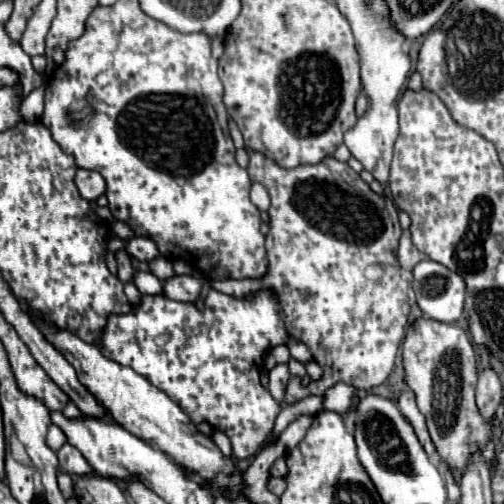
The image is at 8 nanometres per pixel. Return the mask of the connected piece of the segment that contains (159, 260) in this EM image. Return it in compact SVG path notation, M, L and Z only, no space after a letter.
M157 256L149 262L149 270L159 278L159 280L165 280L165 276L173 276L173 266L171 262L165 258L165 256Z

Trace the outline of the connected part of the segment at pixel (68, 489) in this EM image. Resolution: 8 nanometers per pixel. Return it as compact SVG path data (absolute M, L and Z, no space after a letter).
M61 472L57 482L59 482L59 488L61 488L61 494L65 496L65 500L69 500L73 496L73 478L69 474Z

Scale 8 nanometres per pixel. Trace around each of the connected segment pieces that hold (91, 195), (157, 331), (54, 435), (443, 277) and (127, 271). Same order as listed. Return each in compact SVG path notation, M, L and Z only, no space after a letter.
M79 168L75 174L75 184L79 188L79 194L85 200L97 200L105 192L105 180L99 172L95 170L85 170Z
M211 288L205 298L203 310L189 302L169 300L163 294L143 296L137 306L133 304L131 312L111 314L107 318L107 326L97 346L105 358L119 364L129 364L155 388L161 388L173 402L179 404L179 408L191 418L193 424L207 422L215 430L225 432L231 440L233 458L243 460L251 458L261 448L261 444L273 430L277 414L281 412L281 404L259 382L259 368L263 368L269 348L285 344L287 338L289 332L281 314L281 304L273 290L255 292L251 294L251 298L233 298Z
M49 426L49 430L47 430L47 446L53 450L53 452L57 452L61 446L65 444L65 434L57 428L57 426Z
M423 260L413 268L413 282L411 288L415 292L415 300L417 306L421 308L421 312L425 316L429 316L431 320L437 322L455 322L461 318L461 304L465 300L465 282L461 280L461 276L457 276L455 272L451 272L449 268L445 268L439 262L433 260Z
M117 250L115 260L117 260L117 270L119 270L119 280L129 282L131 276L133 276L133 266L131 266L129 254L125 250Z

